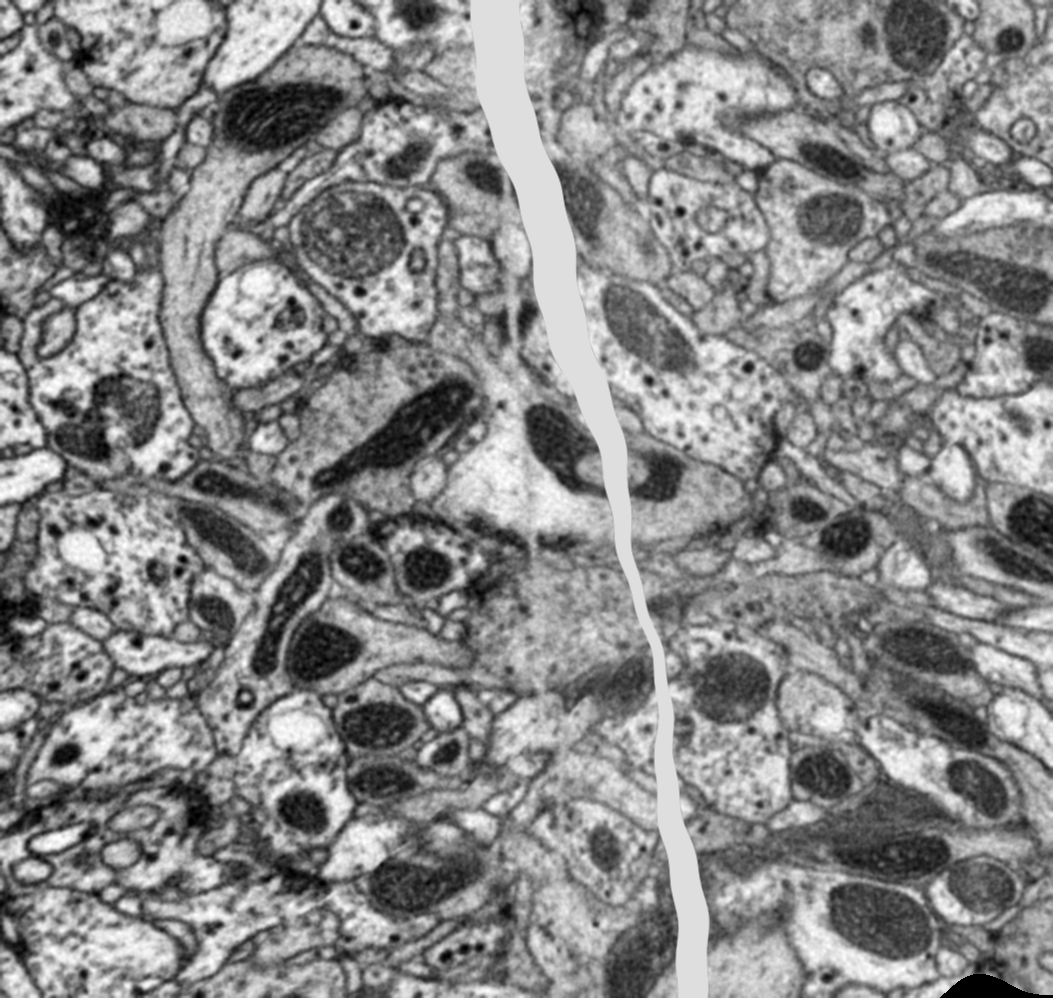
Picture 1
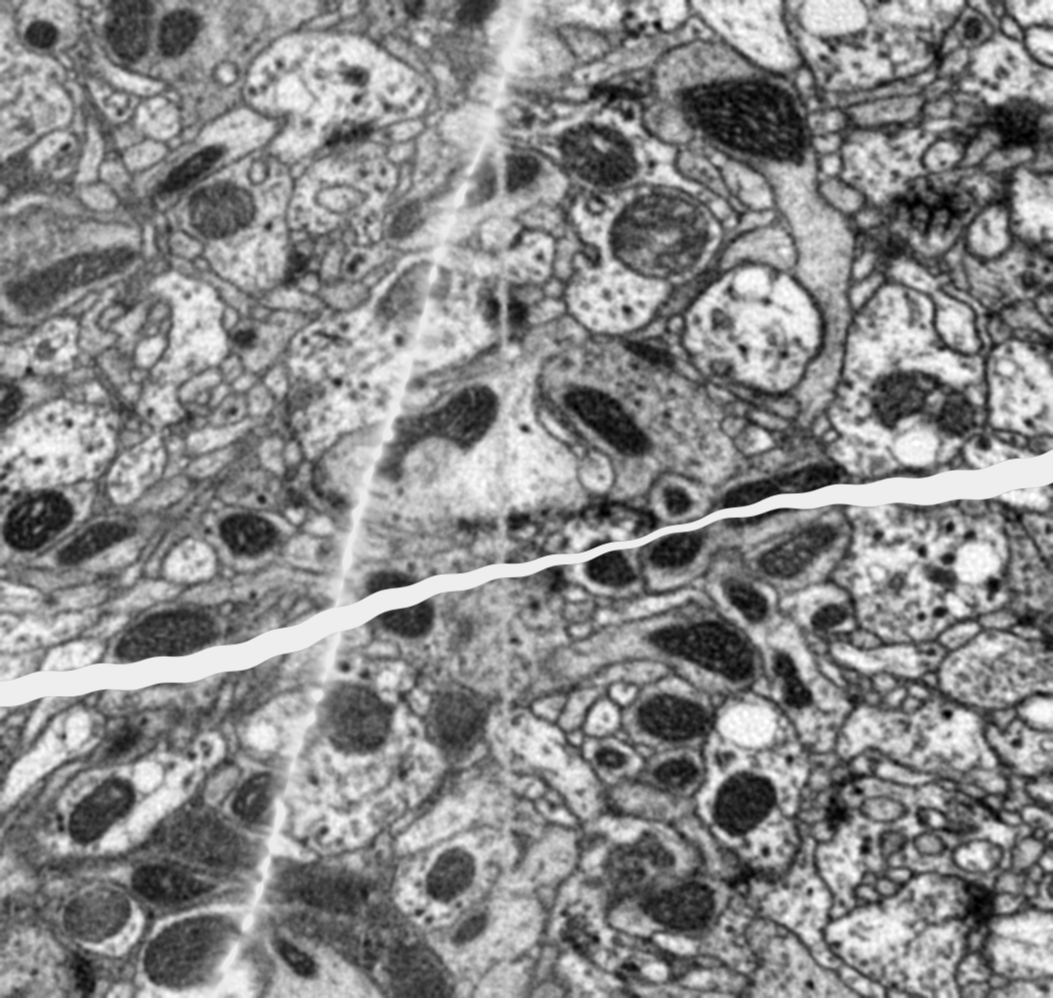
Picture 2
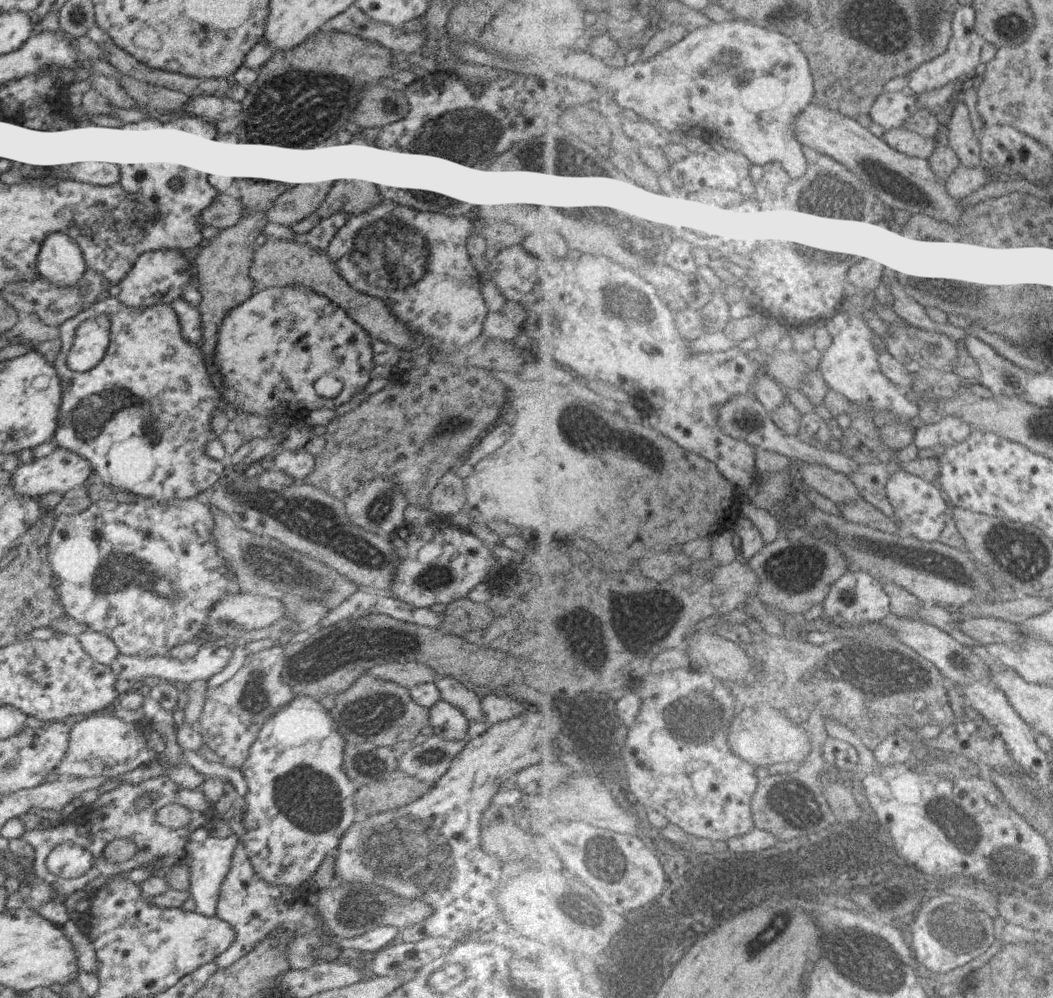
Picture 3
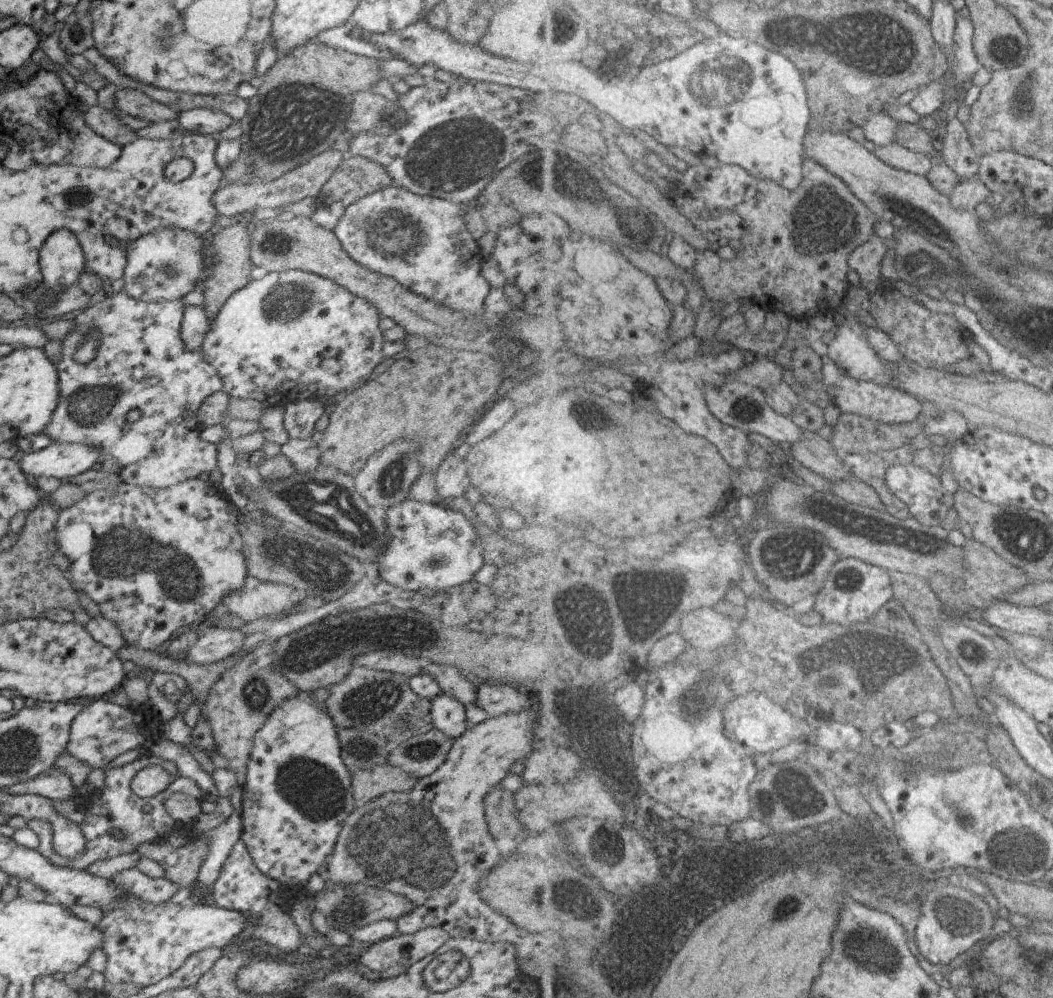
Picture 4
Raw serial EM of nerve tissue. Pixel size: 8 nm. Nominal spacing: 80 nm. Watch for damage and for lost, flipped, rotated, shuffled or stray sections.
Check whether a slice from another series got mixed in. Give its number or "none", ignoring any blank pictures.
none

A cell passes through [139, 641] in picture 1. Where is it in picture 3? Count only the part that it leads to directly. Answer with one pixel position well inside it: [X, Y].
[204, 665]

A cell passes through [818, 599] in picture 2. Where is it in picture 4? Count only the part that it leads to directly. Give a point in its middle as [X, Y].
[259, 599]

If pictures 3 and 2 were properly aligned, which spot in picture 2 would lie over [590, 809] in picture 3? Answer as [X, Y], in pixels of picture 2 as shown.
[463, 820]

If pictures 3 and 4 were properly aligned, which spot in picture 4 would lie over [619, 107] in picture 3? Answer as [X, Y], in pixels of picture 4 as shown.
[617, 121]

